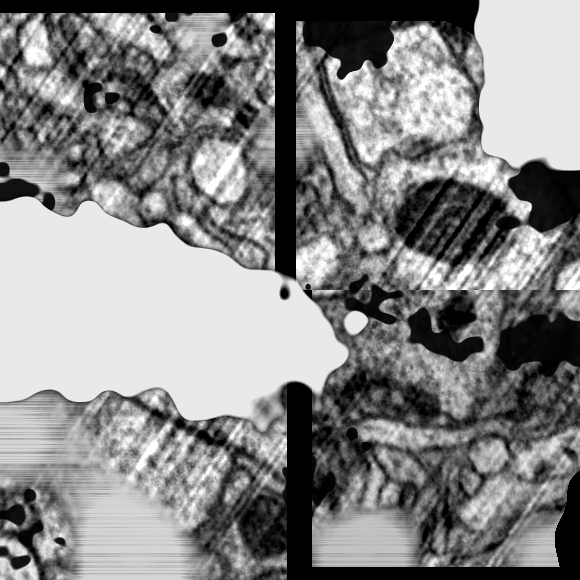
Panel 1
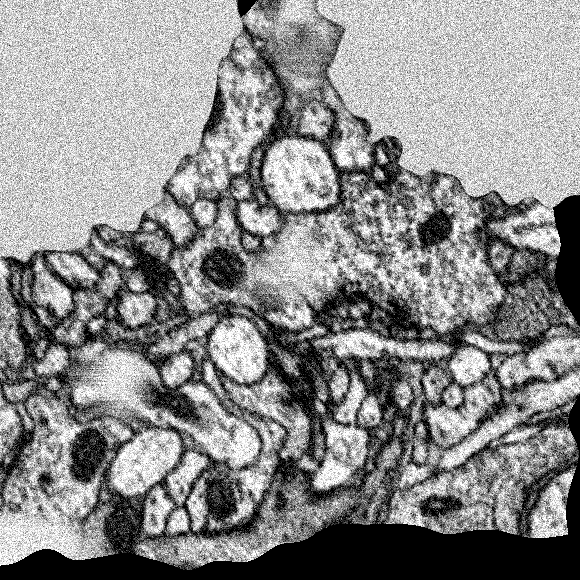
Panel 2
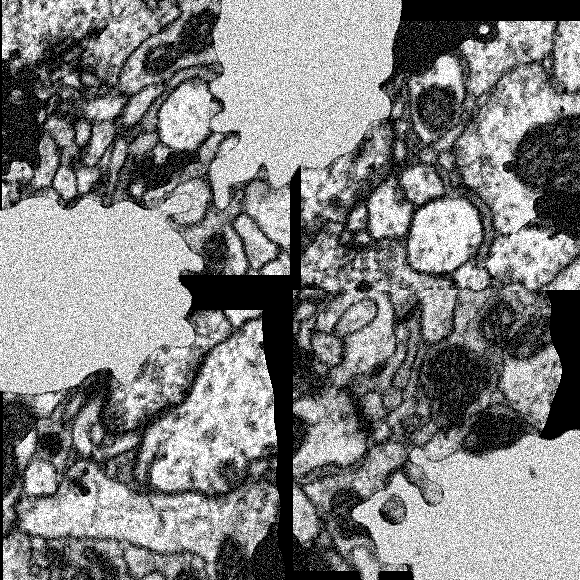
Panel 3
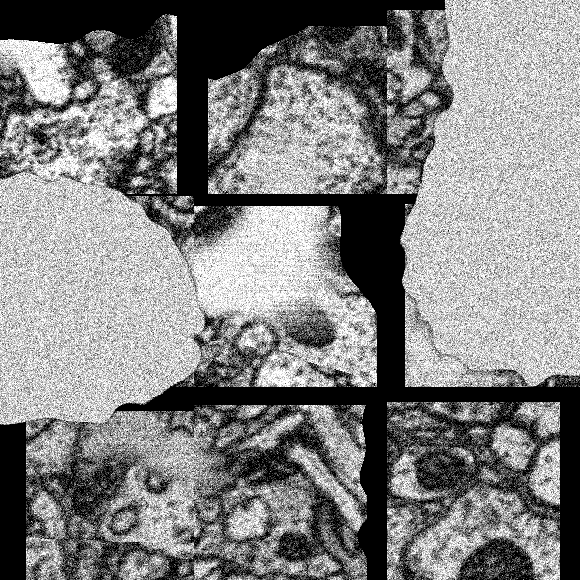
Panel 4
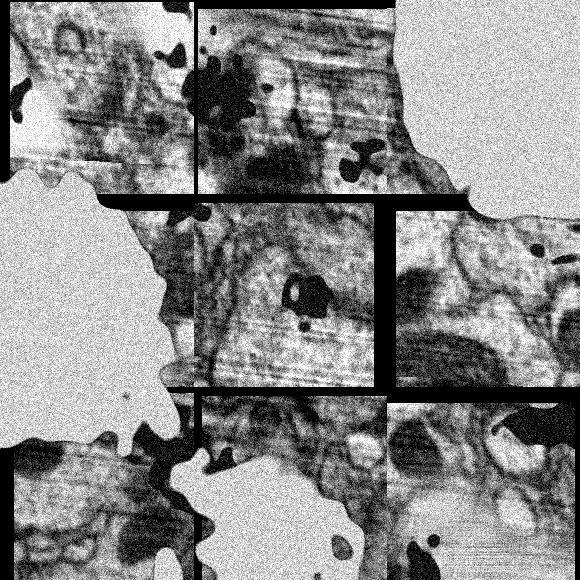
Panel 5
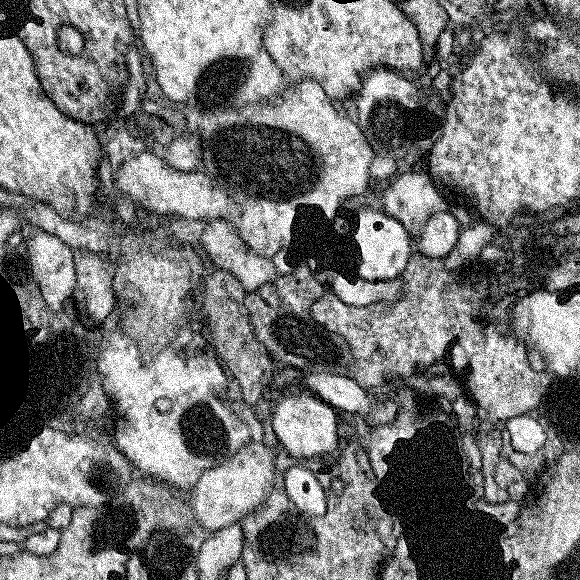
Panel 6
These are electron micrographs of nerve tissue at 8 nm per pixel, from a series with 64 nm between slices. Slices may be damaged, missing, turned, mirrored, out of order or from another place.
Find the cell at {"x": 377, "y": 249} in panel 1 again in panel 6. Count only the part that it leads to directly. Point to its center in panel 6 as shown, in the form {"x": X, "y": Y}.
{"x": 185, "y": 152}

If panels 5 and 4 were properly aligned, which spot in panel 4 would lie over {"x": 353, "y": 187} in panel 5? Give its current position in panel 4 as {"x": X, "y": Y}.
{"x": 181, "y": 515}

